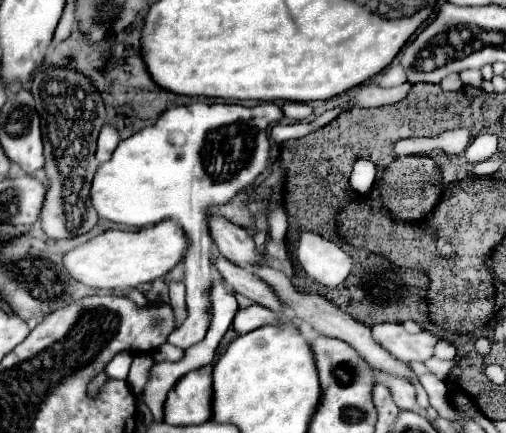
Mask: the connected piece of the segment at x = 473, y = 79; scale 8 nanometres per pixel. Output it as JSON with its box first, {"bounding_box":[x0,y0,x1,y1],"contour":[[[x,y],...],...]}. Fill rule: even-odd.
{"bounding_box":[460,69,484,88],"contour":[[[478,69],[464,70],[464,72],[460,72],[460,78],[462,78],[462,82],[464,82],[465,86],[477,88],[480,88],[484,81],[481,72]]]}

